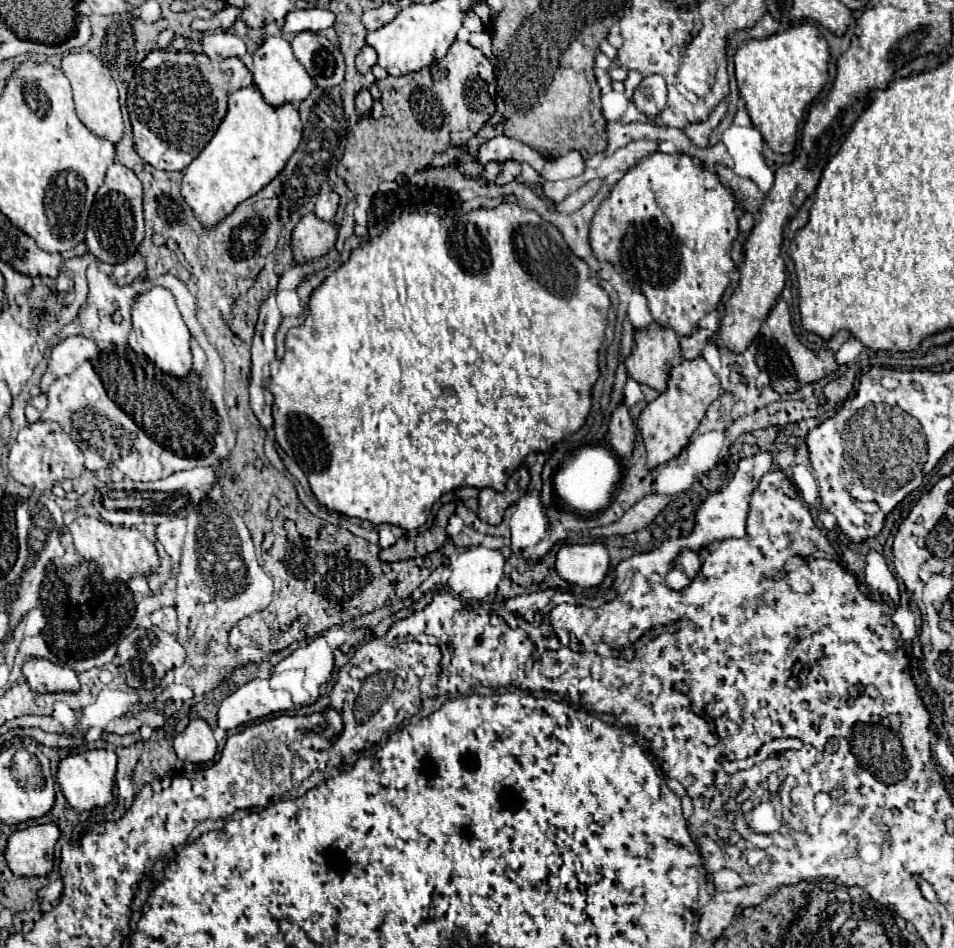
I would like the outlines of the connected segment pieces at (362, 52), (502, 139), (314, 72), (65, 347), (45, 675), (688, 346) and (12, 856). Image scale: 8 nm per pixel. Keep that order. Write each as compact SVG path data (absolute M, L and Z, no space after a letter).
M366 44L366 46L360 48L358 54L356 54L356 68L358 68L360 72L366 72L366 70L370 70L370 68L376 64L376 60L378 60L376 50Z
M496 136L490 142L480 144L474 152L470 152L466 146L462 150L468 152L472 158L480 160L482 164L486 164L490 160L500 160L500 162L506 162L506 160L524 160L536 172L542 172L542 168L546 164L546 160L536 150L532 150L530 146L526 146L526 144L518 142L518 140L506 138L506 136Z
M300 32L292 40L296 58L320 88L334 88L344 80L344 56L334 44L314 32Z
M70 336L58 342L52 348L48 370L40 382L42 392L46 392L54 384L54 380L70 376L84 360L92 360L94 356L98 356L98 348L94 346L92 340L84 336Z
M40 658L26 660L22 674L34 692L78 690L78 678L70 668L48 668L48 664L40 664Z
M698 328L696 332L692 332L690 336L682 336L680 338L680 346L682 346L682 356L692 360L692 358L698 358L702 354L702 348L708 340L714 338L714 332L710 330L702 330Z
M54 822L34 824L22 830L14 830L6 842L6 864L16 876L46 876L54 864L54 846L60 836L60 830Z

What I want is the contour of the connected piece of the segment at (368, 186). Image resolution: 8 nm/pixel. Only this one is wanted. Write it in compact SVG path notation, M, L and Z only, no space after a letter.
M456 40L448 54L428 68L406 76L388 76L376 84L382 92L382 118L374 120L366 112L356 122L336 168L354 194L376 194L382 182L424 170L432 154L448 146L464 146L496 110L494 66L478 48L464 40Z

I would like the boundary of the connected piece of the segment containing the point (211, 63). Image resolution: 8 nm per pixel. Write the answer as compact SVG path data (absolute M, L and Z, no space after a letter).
M152 50L128 84L134 150L156 170L184 170L218 130L226 114L228 94L250 84L252 74L238 58L210 60L206 54Z

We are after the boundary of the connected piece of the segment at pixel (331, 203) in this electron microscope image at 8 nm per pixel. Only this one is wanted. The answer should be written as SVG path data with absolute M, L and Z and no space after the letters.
M328 192L328 194L320 194L320 196L318 196L314 214L316 214L320 220L330 222L330 220L334 218L336 210L338 210L338 194L336 194L336 192Z

